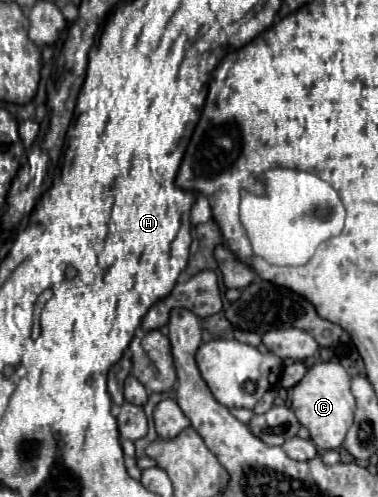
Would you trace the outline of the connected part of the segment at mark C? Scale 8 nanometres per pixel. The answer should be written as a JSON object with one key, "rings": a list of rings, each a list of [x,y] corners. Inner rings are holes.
{"rings":[[[319,362],[307,370],[307,374],[289,392],[291,408],[297,420],[309,430],[313,444],[319,450],[335,450],[343,444],[355,414],[355,396],[351,392],[351,376],[341,364]]]}

